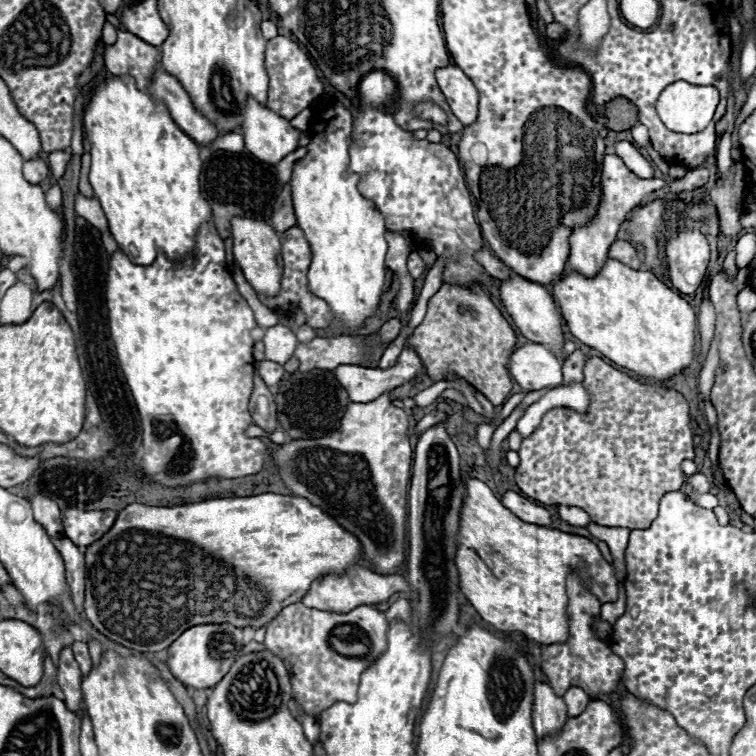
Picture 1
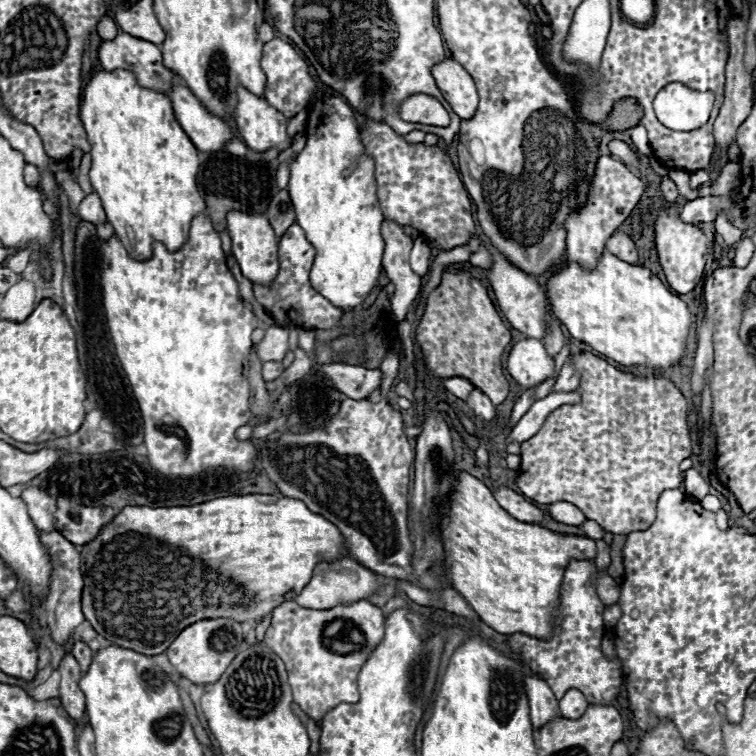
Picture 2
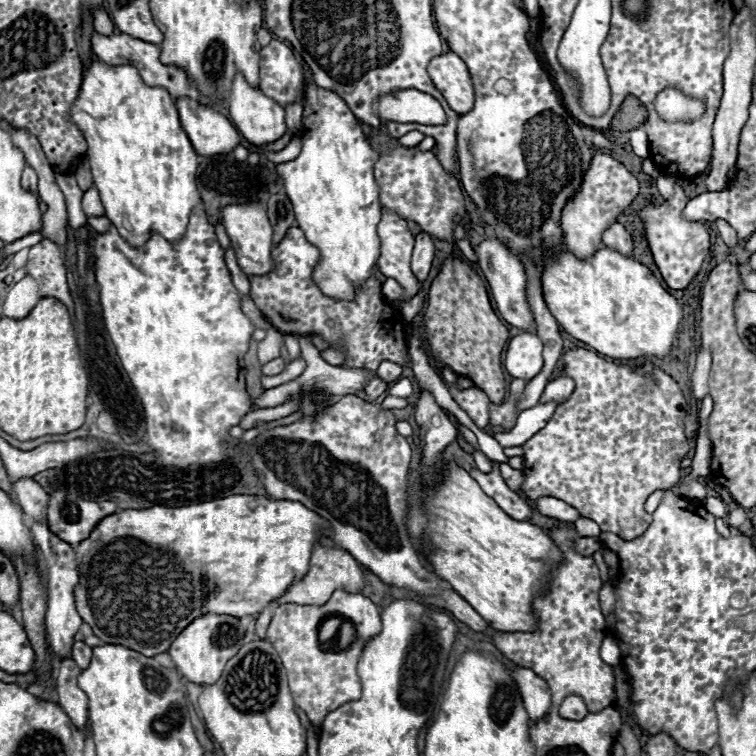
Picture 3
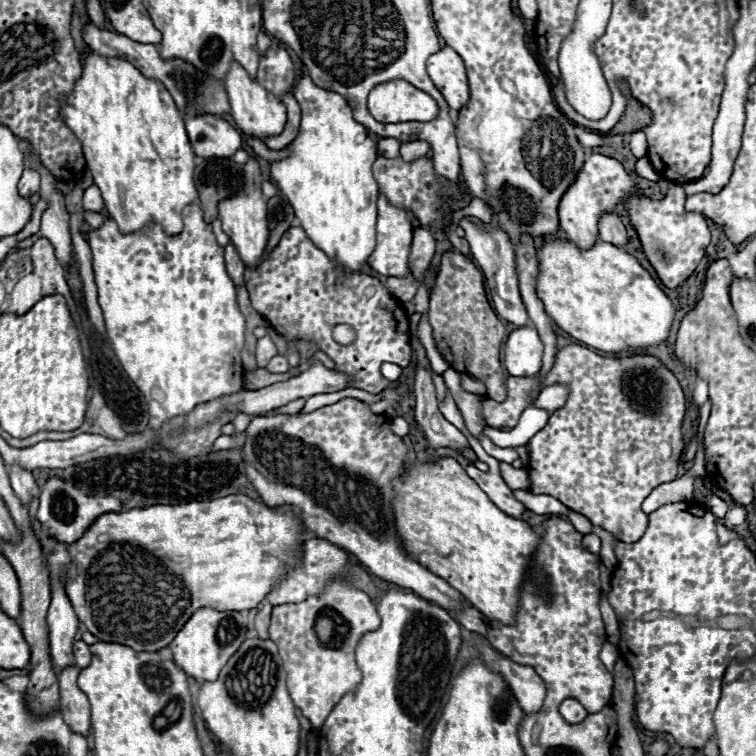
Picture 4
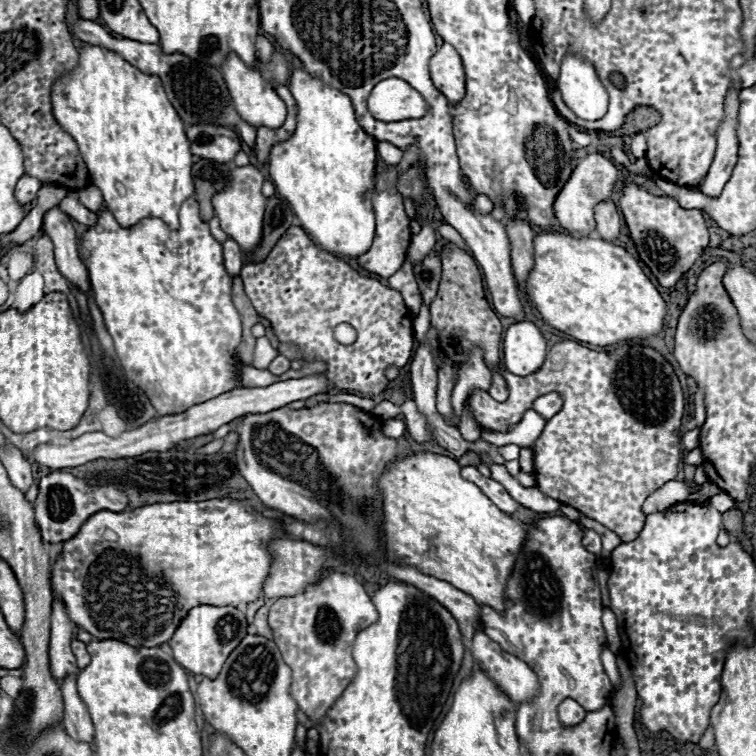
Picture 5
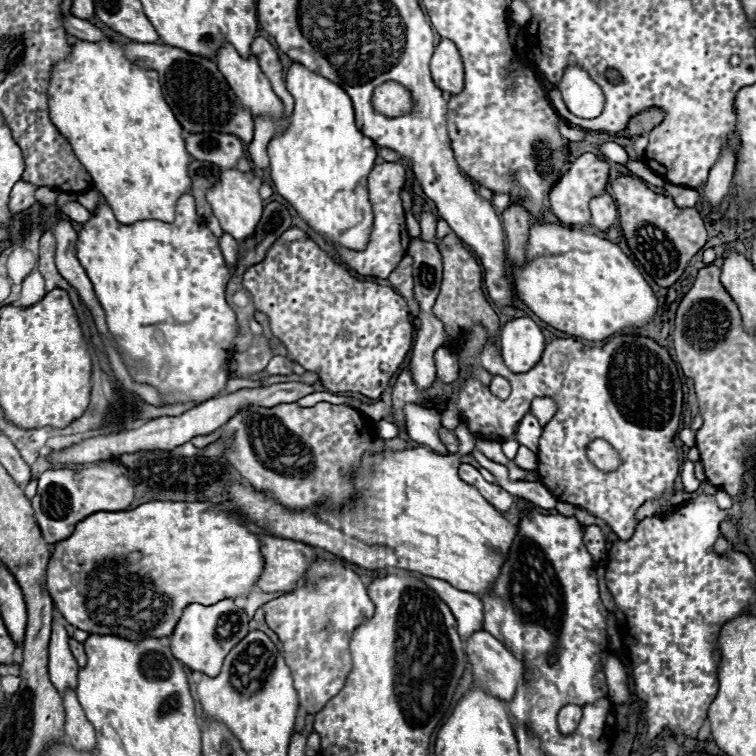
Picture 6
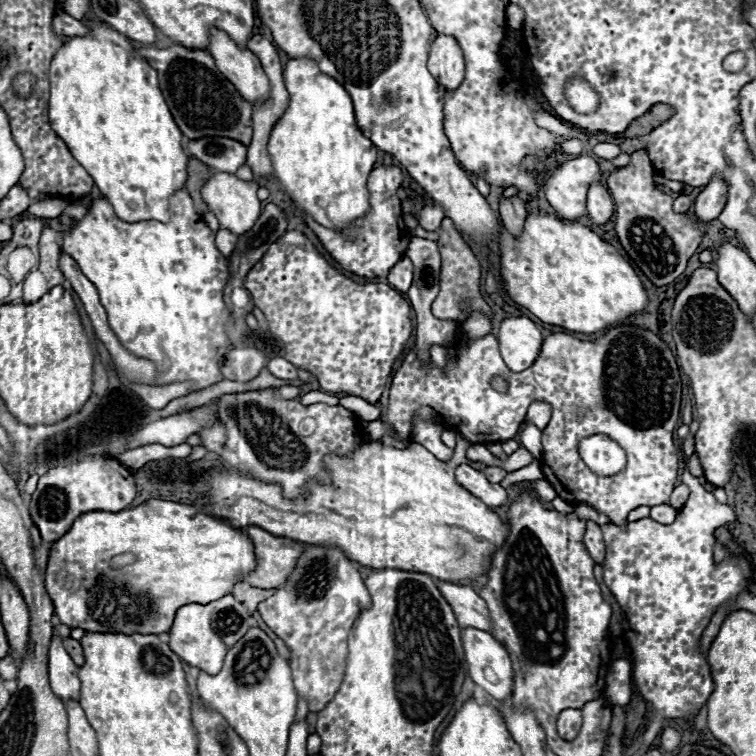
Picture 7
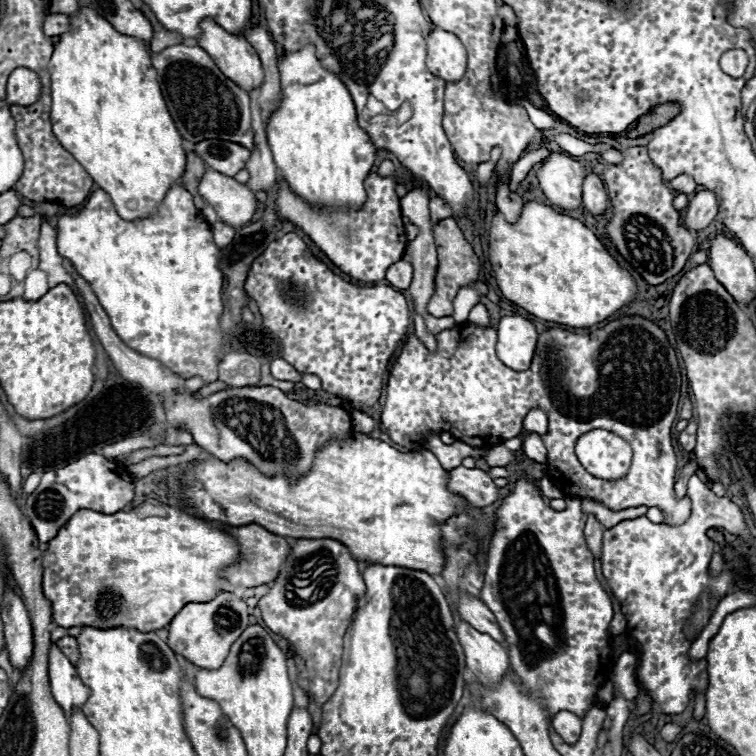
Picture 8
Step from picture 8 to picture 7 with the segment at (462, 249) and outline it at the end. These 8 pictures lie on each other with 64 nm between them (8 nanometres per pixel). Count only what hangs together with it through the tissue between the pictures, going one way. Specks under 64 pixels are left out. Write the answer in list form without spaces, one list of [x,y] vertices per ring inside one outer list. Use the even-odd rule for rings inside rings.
[[[444,218],[442,220],[442,226],[440,226],[440,238],[438,238],[438,248],[440,248],[440,254],[442,254],[442,272],[440,272],[440,292],[432,304],[432,314],[436,318],[442,318],[442,320],[456,320],[456,322],[464,322],[468,318],[468,314],[472,310],[480,310],[484,312],[488,318],[492,318],[492,312],[490,312],[490,306],[484,302],[482,294],[480,294],[480,262],[478,258],[474,256],[474,252],[470,250],[470,246],[464,242],[462,234],[454,228],[452,220],[450,218]],[[462,300],[470,300],[470,310],[468,314],[462,314],[460,310],[460,302]]]

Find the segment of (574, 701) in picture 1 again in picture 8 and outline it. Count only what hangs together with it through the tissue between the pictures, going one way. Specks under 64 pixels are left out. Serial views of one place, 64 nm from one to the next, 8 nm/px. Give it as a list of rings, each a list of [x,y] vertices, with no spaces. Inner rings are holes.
[[[562,710],[562,712],[558,712],[558,714],[554,716],[552,726],[554,726],[554,730],[562,736],[562,740],[564,740],[566,744],[574,744],[574,742],[578,740],[580,732],[582,732],[582,720],[580,720],[576,714],[566,712],[566,710]]]

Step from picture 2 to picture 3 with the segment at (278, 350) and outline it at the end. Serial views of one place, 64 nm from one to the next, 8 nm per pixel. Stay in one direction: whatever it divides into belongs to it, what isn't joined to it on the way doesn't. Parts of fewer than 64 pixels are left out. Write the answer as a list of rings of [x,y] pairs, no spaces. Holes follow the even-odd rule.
[[[276,328],[266,330],[266,338],[258,342],[258,360],[260,360],[260,364],[266,364],[266,362],[274,360],[276,356],[280,356],[282,340],[284,340],[284,334],[278,332]]]

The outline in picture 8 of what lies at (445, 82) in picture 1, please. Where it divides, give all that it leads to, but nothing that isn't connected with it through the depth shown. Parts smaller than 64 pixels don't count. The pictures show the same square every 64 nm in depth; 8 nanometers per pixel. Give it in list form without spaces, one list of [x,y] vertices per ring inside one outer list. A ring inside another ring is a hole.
[[[434,28],[426,36],[426,44],[428,70],[446,82],[460,80],[460,76],[466,72],[466,48],[460,44],[460,40],[450,32]]]

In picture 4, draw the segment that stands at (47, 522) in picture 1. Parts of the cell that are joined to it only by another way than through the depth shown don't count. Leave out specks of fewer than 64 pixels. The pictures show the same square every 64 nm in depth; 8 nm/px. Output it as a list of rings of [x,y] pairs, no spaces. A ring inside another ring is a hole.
[[[18,464],[6,466],[6,470],[8,470],[8,476],[10,476],[10,482],[12,482],[14,492],[16,492],[16,494],[20,496],[20,500],[22,500],[22,502],[28,506],[30,498],[40,494],[40,488],[38,488],[38,484],[34,482],[32,472],[30,472],[30,470],[20,468]]]

